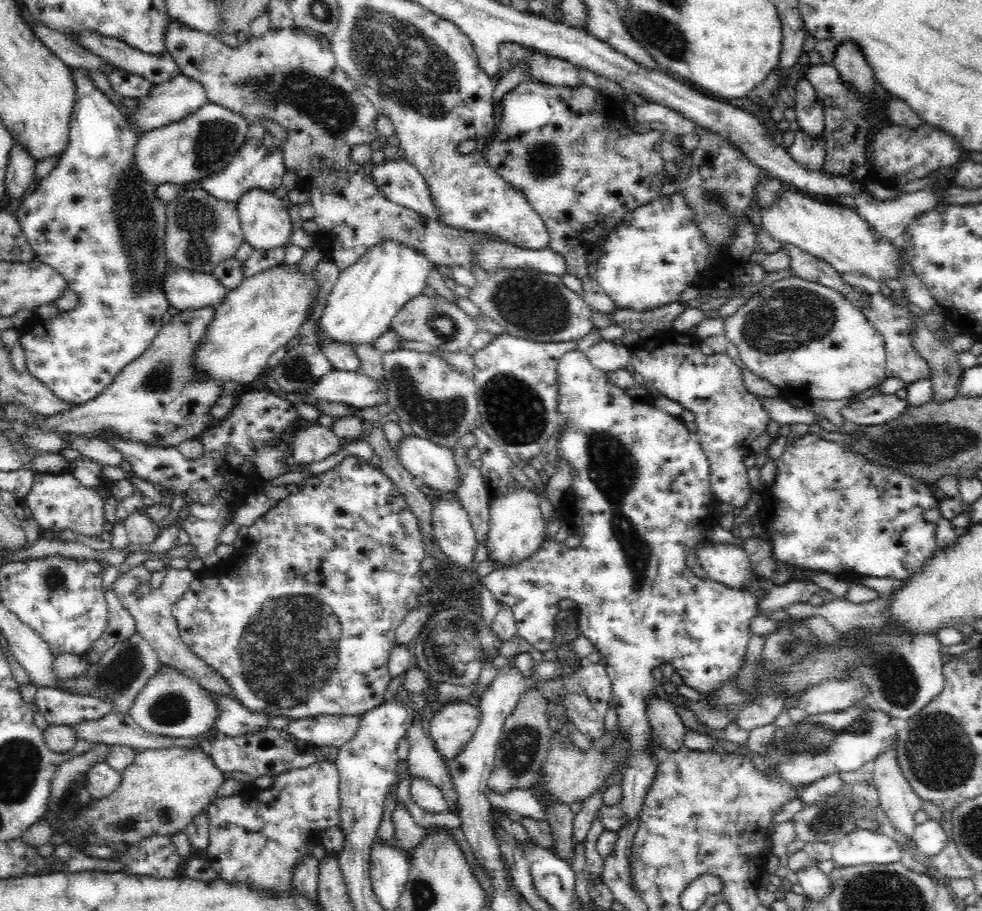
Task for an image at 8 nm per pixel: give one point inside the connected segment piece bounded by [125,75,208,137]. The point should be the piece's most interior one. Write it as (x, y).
(173, 100)

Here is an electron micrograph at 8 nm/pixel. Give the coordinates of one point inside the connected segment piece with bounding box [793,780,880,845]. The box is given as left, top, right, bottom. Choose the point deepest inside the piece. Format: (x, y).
(830, 819)

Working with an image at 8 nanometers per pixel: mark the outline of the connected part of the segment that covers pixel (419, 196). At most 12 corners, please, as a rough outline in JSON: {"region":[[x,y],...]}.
{"region":[[398,158],[374,165],[378,192],[437,220],[425,178]]}

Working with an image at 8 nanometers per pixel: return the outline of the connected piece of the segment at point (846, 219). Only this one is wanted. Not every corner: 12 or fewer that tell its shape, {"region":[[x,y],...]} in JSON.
{"region":[[785,185],[760,209],[774,240],[840,274],[896,276],[898,256],[855,210]]}

